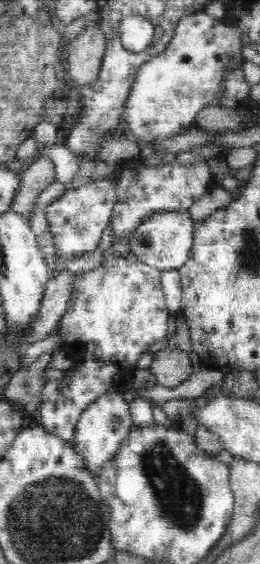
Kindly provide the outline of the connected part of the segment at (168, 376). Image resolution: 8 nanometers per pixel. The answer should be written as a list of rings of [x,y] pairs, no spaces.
[[[170,345],[153,354],[149,370],[155,376],[157,385],[173,388],[191,376],[193,366],[188,353]]]

